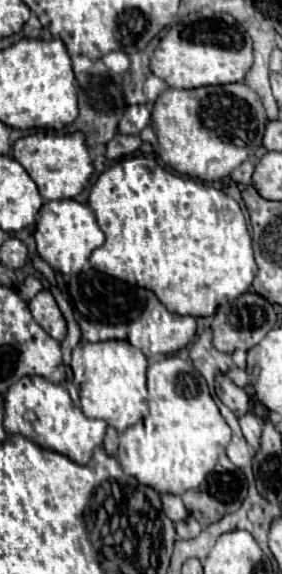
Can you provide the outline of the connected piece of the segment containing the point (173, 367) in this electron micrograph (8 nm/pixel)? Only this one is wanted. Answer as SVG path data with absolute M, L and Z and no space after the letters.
M165 357L151 363L147 367L147 389L149 415L121 433L119 465L127 475L153 487L157 493L183 495L189 489L197 489L214 471L219 453L231 441L231 429L209 395L203 375L191 361Z

